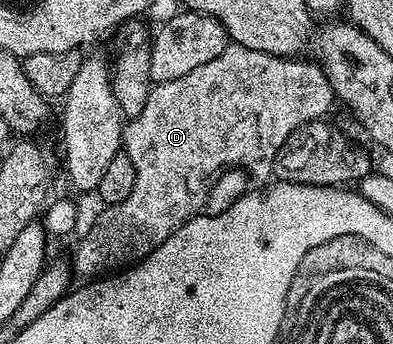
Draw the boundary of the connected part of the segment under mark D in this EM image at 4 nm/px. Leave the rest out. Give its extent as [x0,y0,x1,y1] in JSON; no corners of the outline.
[70,43,334,278]

